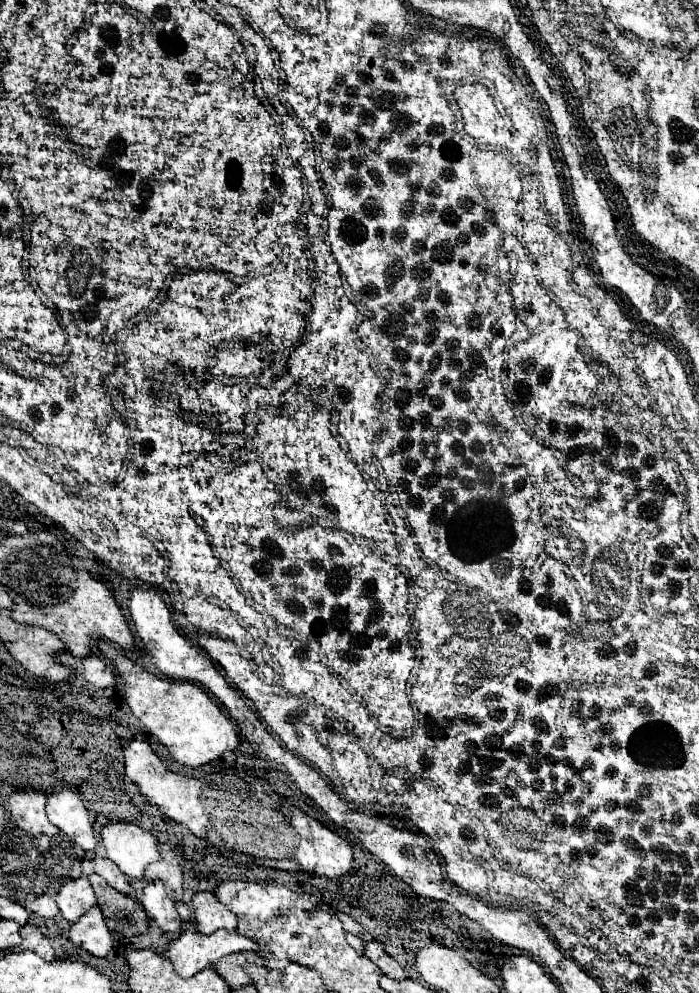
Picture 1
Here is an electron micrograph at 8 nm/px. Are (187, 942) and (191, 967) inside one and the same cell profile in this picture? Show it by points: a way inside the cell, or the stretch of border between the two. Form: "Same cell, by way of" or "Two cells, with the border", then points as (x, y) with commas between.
Same cell, by way of (192, 955)

